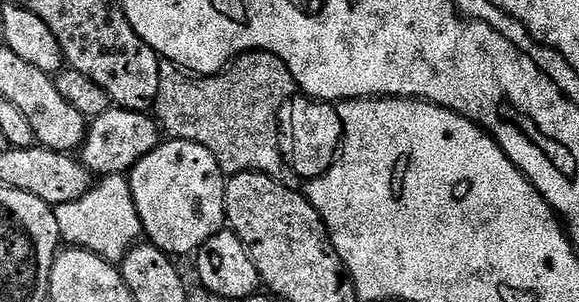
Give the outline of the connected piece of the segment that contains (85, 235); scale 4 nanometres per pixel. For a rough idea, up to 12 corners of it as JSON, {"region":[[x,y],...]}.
{"region":[[124,175],[55,210],[65,246],[123,262],[142,237]]}

